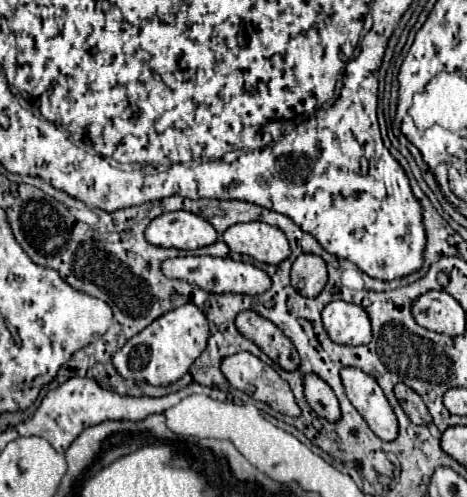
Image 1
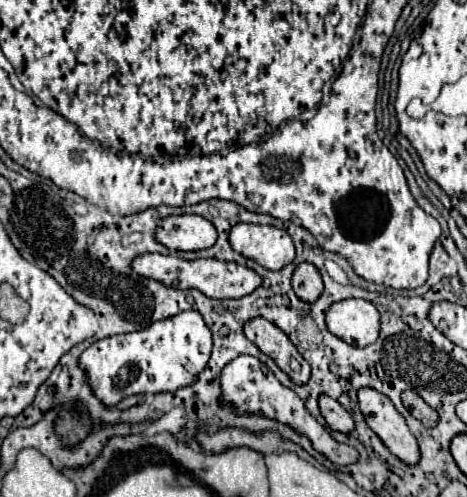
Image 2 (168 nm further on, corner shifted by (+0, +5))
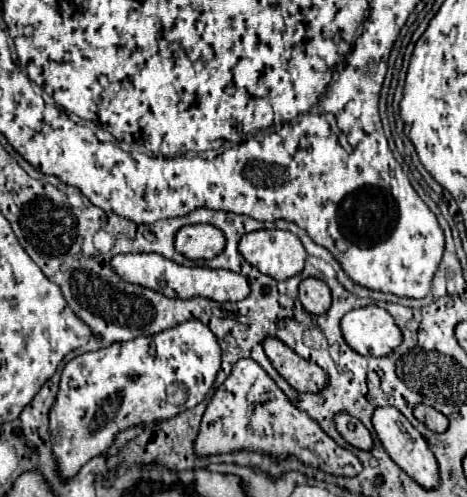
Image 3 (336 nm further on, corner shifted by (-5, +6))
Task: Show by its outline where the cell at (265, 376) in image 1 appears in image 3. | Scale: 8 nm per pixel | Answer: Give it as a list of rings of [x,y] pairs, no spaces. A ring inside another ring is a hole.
[[[251,358],[239,360],[225,384],[217,388],[195,438],[195,456],[199,458],[237,450],[271,454],[277,458],[295,456],[301,464],[319,468],[331,476],[357,476],[361,472],[361,462],[355,458],[355,454],[337,446],[317,422],[303,414],[303,410],[295,410],[289,398]]]

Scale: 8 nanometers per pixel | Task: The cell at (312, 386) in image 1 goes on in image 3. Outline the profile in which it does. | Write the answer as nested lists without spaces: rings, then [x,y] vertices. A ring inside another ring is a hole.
[[[337,414],[335,416],[335,424],[337,424],[339,434],[351,446],[355,446],[359,450],[371,450],[373,448],[373,438],[371,438],[369,430],[357,418],[351,418],[349,414]]]

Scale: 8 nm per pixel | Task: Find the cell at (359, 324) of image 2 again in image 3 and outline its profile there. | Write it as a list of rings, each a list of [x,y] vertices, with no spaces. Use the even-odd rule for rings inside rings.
[[[379,306],[347,312],[341,318],[341,330],[347,344],[361,356],[389,356],[403,342],[399,326],[391,314]]]

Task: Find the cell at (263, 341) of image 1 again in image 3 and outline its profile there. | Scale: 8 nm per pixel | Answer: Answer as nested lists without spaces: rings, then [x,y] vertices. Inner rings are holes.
[[[267,338],[263,348],[273,368],[297,392],[317,394],[327,386],[327,374],[317,364],[299,358],[291,348],[283,346],[283,342],[279,342],[277,338]]]

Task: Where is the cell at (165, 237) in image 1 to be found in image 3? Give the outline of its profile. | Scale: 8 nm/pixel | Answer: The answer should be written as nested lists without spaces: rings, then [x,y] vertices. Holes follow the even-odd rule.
[[[207,224],[183,226],[175,236],[175,248],[189,260],[209,260],[223,252],[225,236],[219,228]]]

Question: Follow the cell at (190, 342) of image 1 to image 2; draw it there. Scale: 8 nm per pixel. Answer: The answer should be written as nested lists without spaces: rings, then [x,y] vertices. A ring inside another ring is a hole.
[[[196,309],[182,311],[174,317],[162,319],[152,323],[150,327],[134,333],[124,335],[112,335],[106,339],[100,339],[92,343],[80,357],[80,367],[86,369],[90,375],[90,387],[98,395],[100,401],[106,405],[116,405],[122,397],[134,395],[134,393],[162,393],[162,391],[176,391],[180,387],[190,385],[196,375],[206,367],[212,351],[212,333],[208,325],[204,323],[202,315]]]

